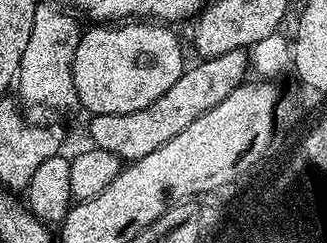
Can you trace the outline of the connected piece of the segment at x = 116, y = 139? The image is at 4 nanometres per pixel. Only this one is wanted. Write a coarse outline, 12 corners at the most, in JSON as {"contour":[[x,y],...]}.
{"contour":[[245,49],[195,60],[140,111],[93,114],[93,148],[144,159],[247,80]]}

